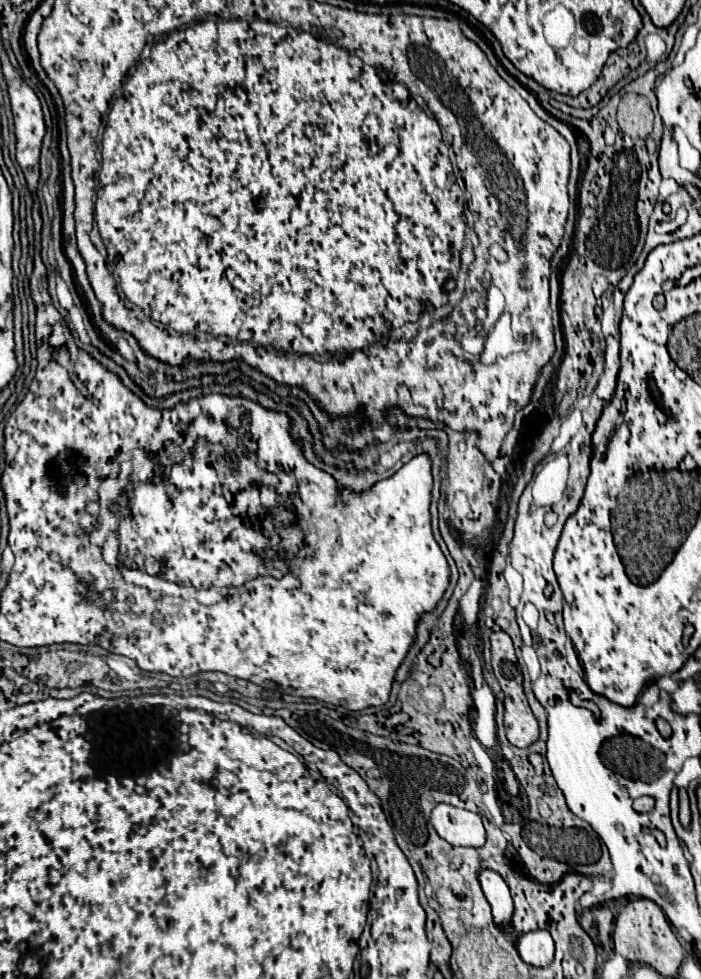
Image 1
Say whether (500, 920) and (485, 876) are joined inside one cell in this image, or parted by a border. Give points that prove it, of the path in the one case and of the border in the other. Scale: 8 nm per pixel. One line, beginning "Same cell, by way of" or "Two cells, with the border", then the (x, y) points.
Same cell, by way of (485, 883)

